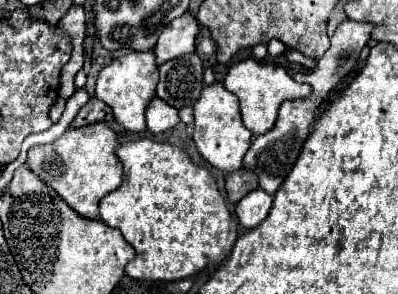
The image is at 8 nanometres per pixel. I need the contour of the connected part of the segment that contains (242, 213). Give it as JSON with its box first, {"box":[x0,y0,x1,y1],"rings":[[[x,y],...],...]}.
{"box":[236,188,272,230],"rings":[[[256,188],[250,194],[246,194],[240,204],[236,204],[236,216],[246,230],[252,230],[268,216],[270,206],[272,196],[266,194],[262,188]]]}

